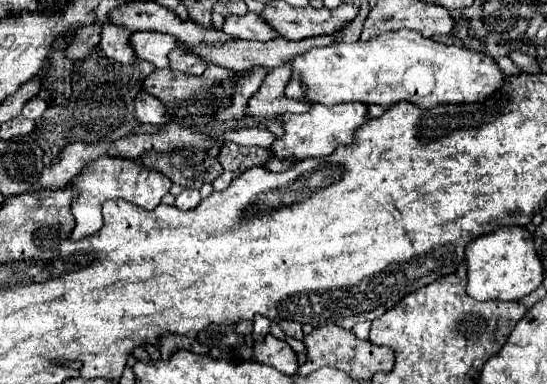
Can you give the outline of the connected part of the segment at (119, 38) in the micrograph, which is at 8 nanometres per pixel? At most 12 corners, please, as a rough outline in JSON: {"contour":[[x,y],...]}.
{"contour":[[105,23],[99,47],[121,65],[135,61],[123,27]]}

